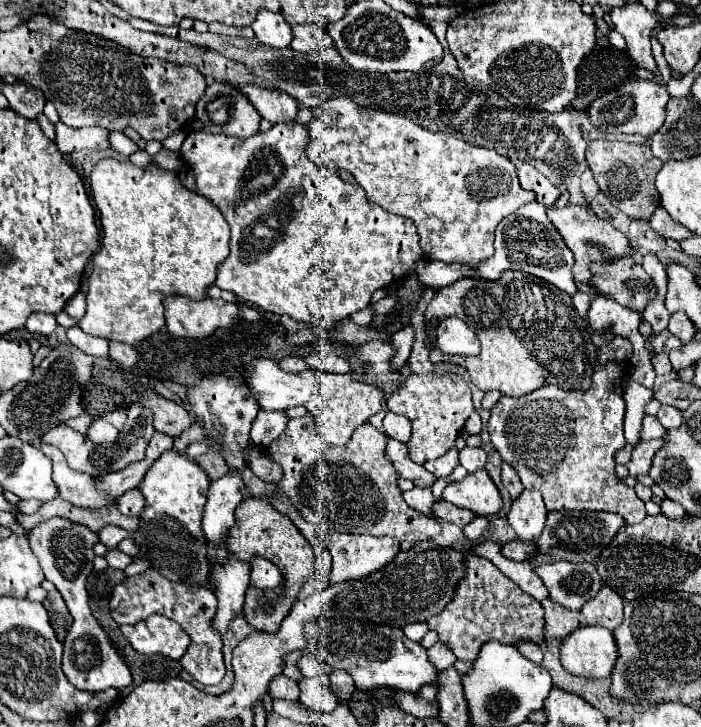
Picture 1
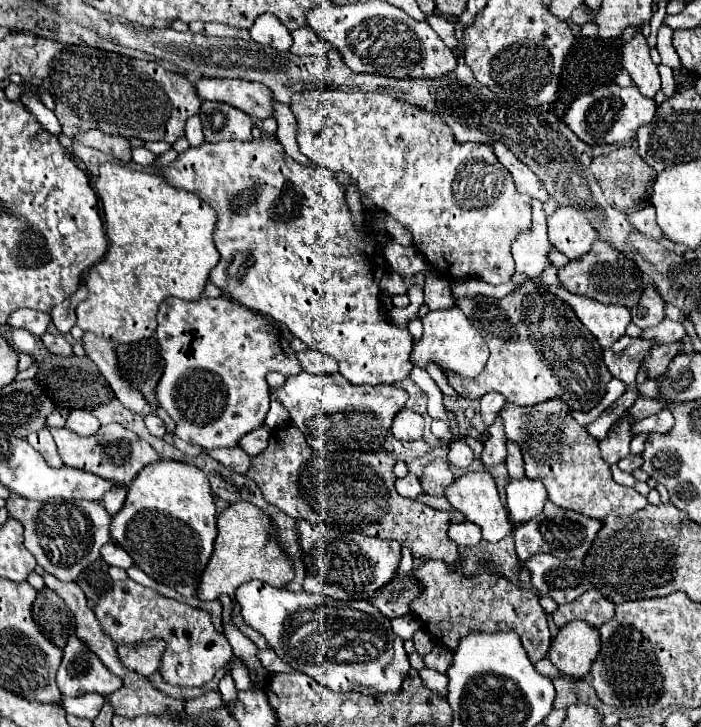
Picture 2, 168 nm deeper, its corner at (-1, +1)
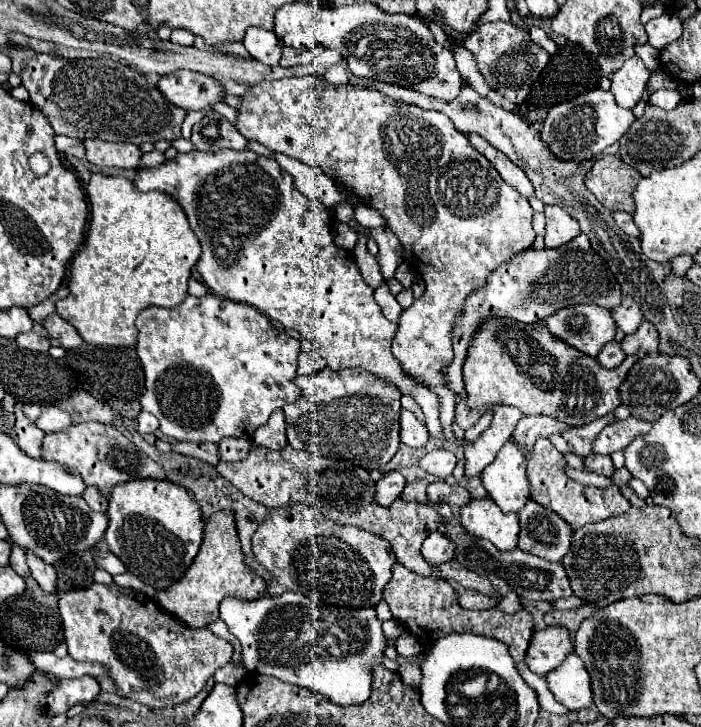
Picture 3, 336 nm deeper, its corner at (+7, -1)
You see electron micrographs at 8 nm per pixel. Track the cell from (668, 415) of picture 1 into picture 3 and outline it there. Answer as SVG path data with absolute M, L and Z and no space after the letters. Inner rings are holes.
M628 417L624 421L614 421L602 429L602 433L594 441L594 453L612 455L614 451L626 449L636 435L644 435L652 429L652 423L644 423L642 419Z

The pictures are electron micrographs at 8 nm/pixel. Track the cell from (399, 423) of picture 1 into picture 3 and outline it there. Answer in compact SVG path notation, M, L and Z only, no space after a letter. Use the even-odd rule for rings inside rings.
M406 409L400 411L400 441L408 447L424 447L428 441L426 427Z

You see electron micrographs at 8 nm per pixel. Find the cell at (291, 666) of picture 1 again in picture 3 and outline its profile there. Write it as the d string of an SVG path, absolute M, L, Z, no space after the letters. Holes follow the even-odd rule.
M218 511L206 519L202 549L198 551L192 567L188 567L186 575L174 585L170 585L166 591L158 591L156 601L178 621L186 623L192 629L198 629L218 619L218 605L226 595L236 595L242 599L260 599L266 593L266 587L268 583L244 563L244 551L240 547L236 531L234 511Z

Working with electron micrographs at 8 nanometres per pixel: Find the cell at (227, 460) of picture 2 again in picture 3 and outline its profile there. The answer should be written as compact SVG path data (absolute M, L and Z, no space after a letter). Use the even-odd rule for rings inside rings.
M180 441L174 443L174 451L186 457L194 457L200 461L206 461L210 465L216 467L216 463L220 463L220 453L218 453L218 445L216 443L188 443L188 441Z

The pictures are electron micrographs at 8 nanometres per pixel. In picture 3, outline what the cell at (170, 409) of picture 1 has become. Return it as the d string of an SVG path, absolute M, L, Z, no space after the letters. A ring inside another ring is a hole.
M52 313L42 325L48 329L50 337L58 339L60 345L66 347L66 349L76 349L76 347L80 347L84 343L84 339L80 339L80 333L56 313Z

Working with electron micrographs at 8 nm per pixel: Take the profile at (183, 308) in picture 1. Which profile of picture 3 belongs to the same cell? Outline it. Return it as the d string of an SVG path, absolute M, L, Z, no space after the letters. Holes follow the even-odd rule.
M214 293L204 297L188 295L176 307L152 305L140 311L136 327L140 331L136 351L146 375L146 391L140 397L140 405L142 411L158 417L160 431L174 441L218 443L224 437L252 437L274 409L282 409L300 397L300 389L292 383L300 341L290 339L284 331L280 333L250 305L220 299Z

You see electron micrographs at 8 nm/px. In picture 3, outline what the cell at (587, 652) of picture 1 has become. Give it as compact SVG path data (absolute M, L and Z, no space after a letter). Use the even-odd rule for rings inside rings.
M546 627L544 631L534 631L526 653L526 665L530 671L546 675L548 671L556 669L572 651L572 637L568 631L564 631L564 627Z

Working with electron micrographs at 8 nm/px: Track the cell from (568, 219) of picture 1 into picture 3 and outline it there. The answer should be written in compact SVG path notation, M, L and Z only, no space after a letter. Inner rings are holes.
M546 207L546 247L556 249L570 243L576 235L580 235L578 221L572 219L562 207Z

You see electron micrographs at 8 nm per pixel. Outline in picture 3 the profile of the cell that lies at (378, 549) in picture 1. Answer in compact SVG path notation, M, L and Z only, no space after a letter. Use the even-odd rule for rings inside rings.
M296 505L296 509L282 507L278 511L270 511L268 519L258 527L258 531L252 537L252 549L256 559L274 575L274 581L268 585L270 595L280 595L284 591L304 593L310 599L338 607L378 605L378 601L382 599L382 589L392 577L390 569L396 563L396 557L392 555L392 547L386 539L356 527L332 523L320 511L316 511L316 507L308 507L308 505Z

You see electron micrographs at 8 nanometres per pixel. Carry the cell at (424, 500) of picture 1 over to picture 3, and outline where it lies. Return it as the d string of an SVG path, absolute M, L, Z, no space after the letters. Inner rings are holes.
M388 471L378 483L376 483L376 501L380 505L390 505L394 499L402 495L406 487L406 479L398 471Z

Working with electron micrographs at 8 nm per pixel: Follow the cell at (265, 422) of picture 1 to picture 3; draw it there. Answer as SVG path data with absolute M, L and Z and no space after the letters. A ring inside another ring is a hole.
M222 439L218 443L220 447L220 459L224 461L240 461L248 457L252 441L250 439Z

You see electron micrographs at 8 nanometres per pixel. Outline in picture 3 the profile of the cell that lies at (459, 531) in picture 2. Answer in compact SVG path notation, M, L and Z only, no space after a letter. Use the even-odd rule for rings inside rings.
M440 531L430 533L426 537L424 545L422 545L422 555L432 565L440 565L440 563L452 561L454 551L456 551L456 545L452 543L452 539L448 539L448 535L440 535Z

